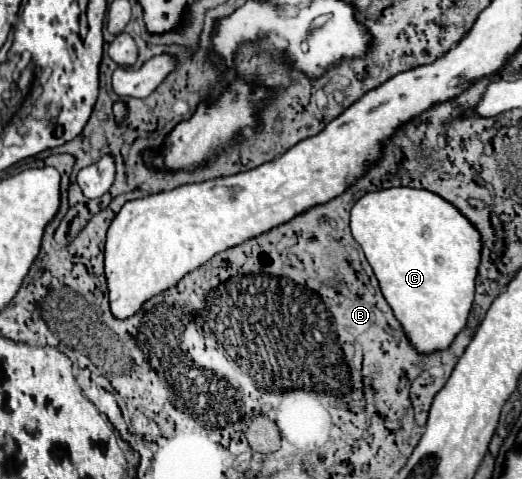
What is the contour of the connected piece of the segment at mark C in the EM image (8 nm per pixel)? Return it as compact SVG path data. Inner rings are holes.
M388 188L366 194L352 208L350 228L380 282L386 302L404 326L412 346L426 354L448 348L464 328L474 300L474 280L482 250L478 230L450 202L428 190L416 188Z

